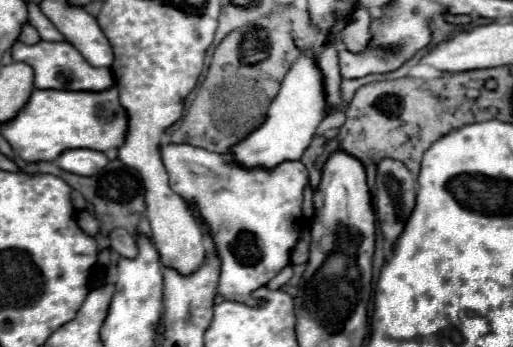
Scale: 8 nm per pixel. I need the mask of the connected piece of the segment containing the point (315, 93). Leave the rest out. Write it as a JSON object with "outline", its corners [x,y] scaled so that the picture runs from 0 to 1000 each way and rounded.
{"outline":[[[602,144],[583,161],[583,173],[567,190],[556,231],[548,236],[548,259],[524,305],[520,346],[509,369],[489,380],[462,427],[454,427],[450,450],[481,484],[513,478],[536,484],[556,461],[583,461],[595,427],[606,415],[614,369],[626,357],[634,334],[634,271],[626,248],[626,207],[614,184],[618,150]]]}

